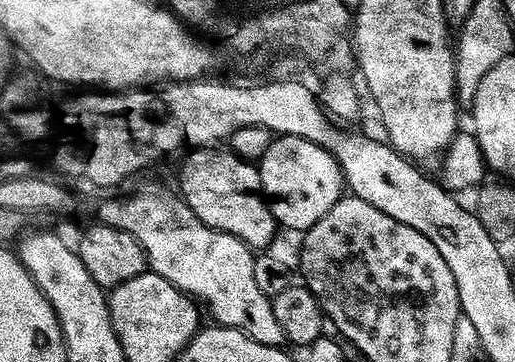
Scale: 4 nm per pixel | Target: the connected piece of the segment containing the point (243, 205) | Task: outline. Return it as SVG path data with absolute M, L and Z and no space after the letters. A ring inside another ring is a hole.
M221 145L198 147L188 154L181 163L179 194L191 213L203 225L239 237L250 249L268 248L265 246L276 237L279 224L261 192L260 170L250 160Z

